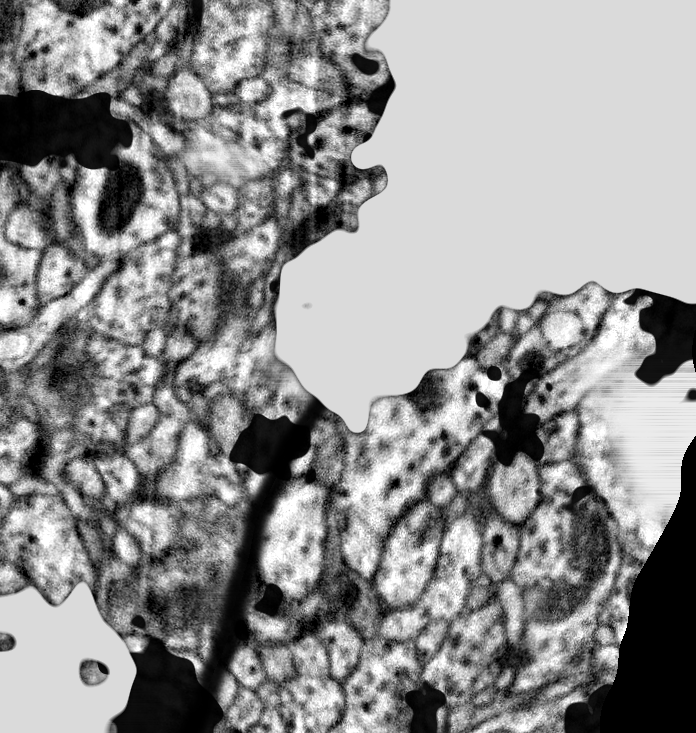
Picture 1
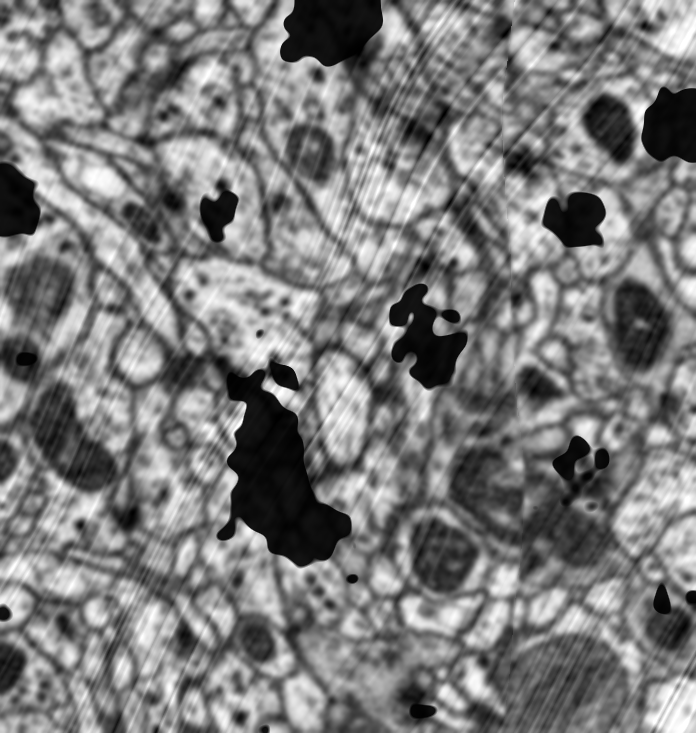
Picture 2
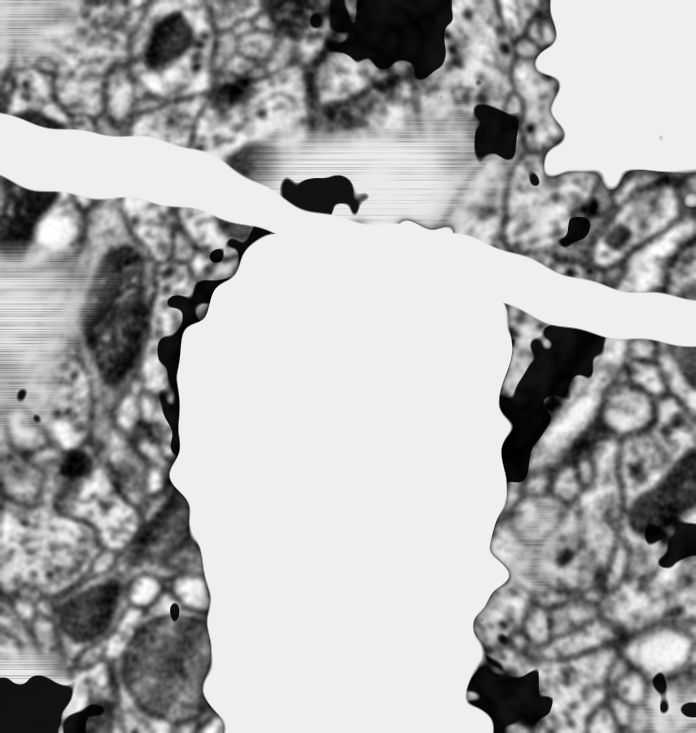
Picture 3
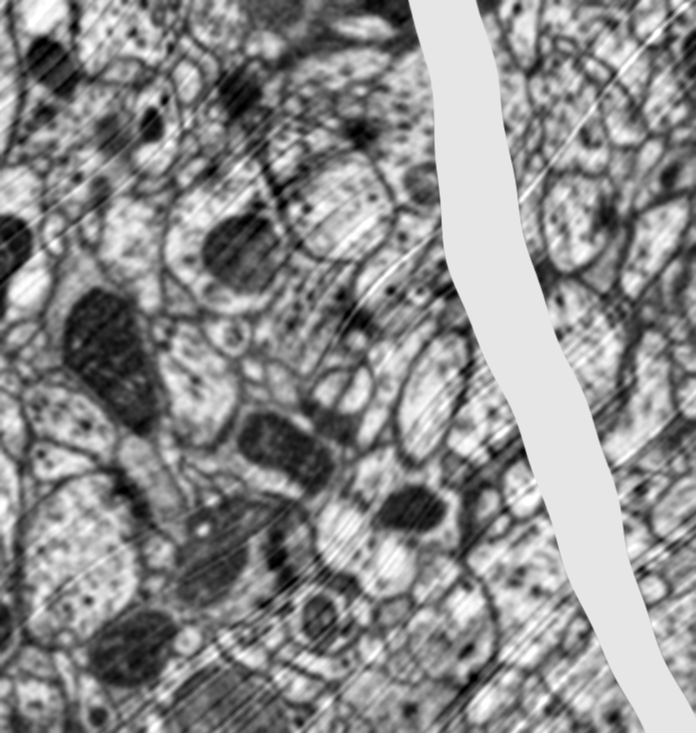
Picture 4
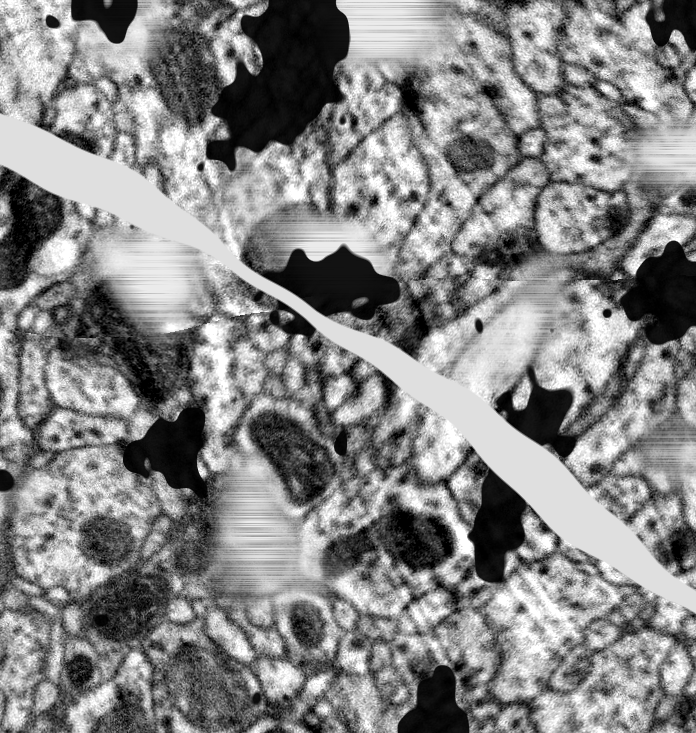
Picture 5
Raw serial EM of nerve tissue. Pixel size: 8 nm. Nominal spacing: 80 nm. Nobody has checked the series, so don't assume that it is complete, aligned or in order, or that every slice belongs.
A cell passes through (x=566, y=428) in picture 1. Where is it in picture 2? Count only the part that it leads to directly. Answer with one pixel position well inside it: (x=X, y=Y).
(x=106, y=290)

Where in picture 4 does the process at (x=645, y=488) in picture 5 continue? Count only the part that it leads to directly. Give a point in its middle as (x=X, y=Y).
(x=638, y=492)

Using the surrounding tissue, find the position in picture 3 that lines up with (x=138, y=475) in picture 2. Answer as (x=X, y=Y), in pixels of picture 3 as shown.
(x=607, y=523)

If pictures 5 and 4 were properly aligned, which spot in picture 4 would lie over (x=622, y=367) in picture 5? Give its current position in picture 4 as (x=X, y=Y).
(x=620, y=387)

